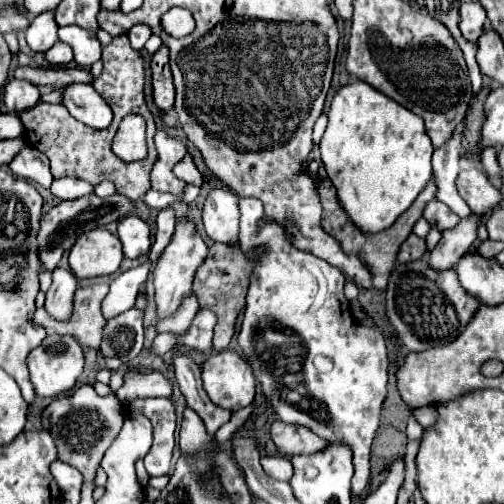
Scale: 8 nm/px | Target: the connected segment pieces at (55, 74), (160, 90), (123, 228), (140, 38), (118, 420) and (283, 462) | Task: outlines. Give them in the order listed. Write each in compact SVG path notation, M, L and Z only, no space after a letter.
M17 67L13 73L17 79L27 79L33 85L55 85L63 89L63 85L69 85L69 81L79 83L91 83L93 77L85 69L77 67L49 67L49 69L33 69L33 67Z
M165 45L153 55L151 71L153 71L153 97L155 97L155 103L163 111L173 109L175 85L173 85L173 75L171 75L171 69L169 69L169 49Z
M129 215L119 221L117 237L123 243L123 253L127 259L137 259L151 249L151 227L137 215Z
M137 24L130 29L128 37L131 43L131 46L134 49L143 49L143 45L147 43L147 39L153 35L151 27L145 24Z
M81 385L71 395L61 395L53 399L41 413L41 425L51 433L57 447L57 457L77 467L83 475L83 483L93 483L105 451L123 427L125 413L127 409L115 393L101 397L91 385Z
M263 455L261 457L261 467L263 467L263 471L269 477L279 479L279 481L289 481L291 473L293 473L291 461L287 457L269 457L269 455Z

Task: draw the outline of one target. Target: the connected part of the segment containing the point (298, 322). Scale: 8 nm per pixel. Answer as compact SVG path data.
M255 197L239 199L239 243L241 249L251 257L255 247L267 247L267 253L257 261L251 275L251 285L247 293L247 307L239 331L239 347L243 357L253 367L257 381L263 387L267 399L275 407L277 419L289 425L303 425L315 435L333 445L347 445L353 451L355 475L351 483L351 493L361 497L369 475L371 475L371 443L379 427L381 405L387 397L387 345L381 329L377 325L359 325L353 319L349 301L343 295L345 275L329 265L327 261L301 251L285 241L281 225L263 225L257 233L257 223L263 217L263 203Z

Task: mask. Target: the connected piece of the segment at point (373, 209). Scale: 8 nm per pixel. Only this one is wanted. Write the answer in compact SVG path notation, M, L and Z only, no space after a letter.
M365 81L341 87L329 107L321 159L347 215L363 231L387 229L411 207L431 177L431 139L419 115L379 93Z

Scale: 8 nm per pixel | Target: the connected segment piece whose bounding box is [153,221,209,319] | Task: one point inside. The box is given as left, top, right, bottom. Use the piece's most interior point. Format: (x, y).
(185, 254)

